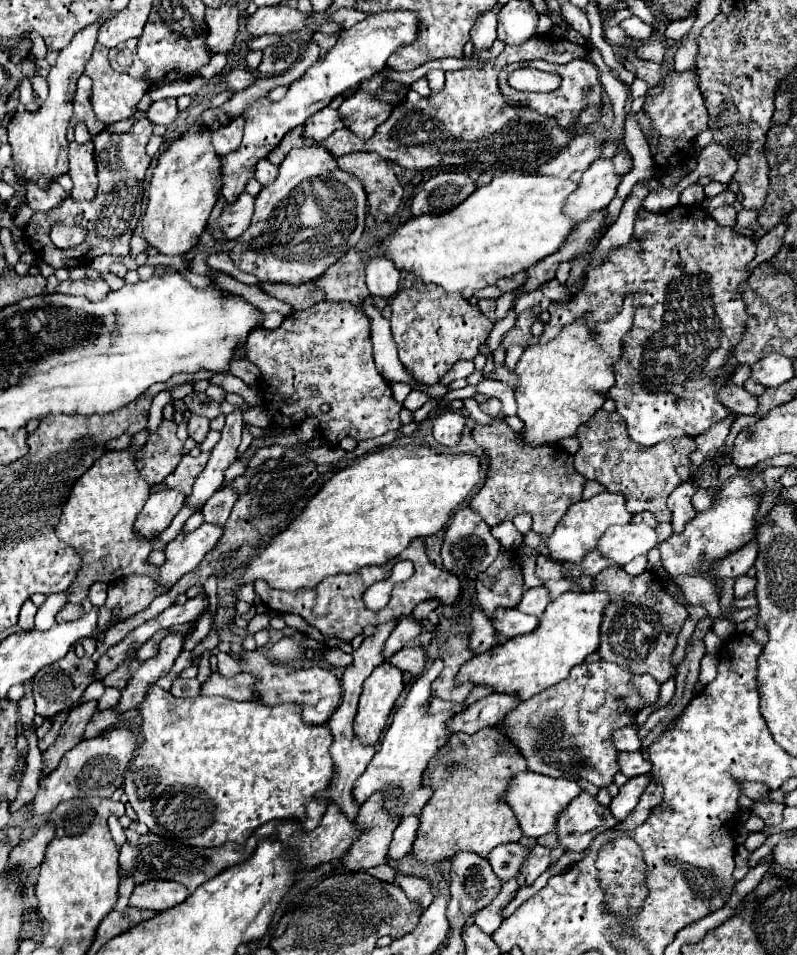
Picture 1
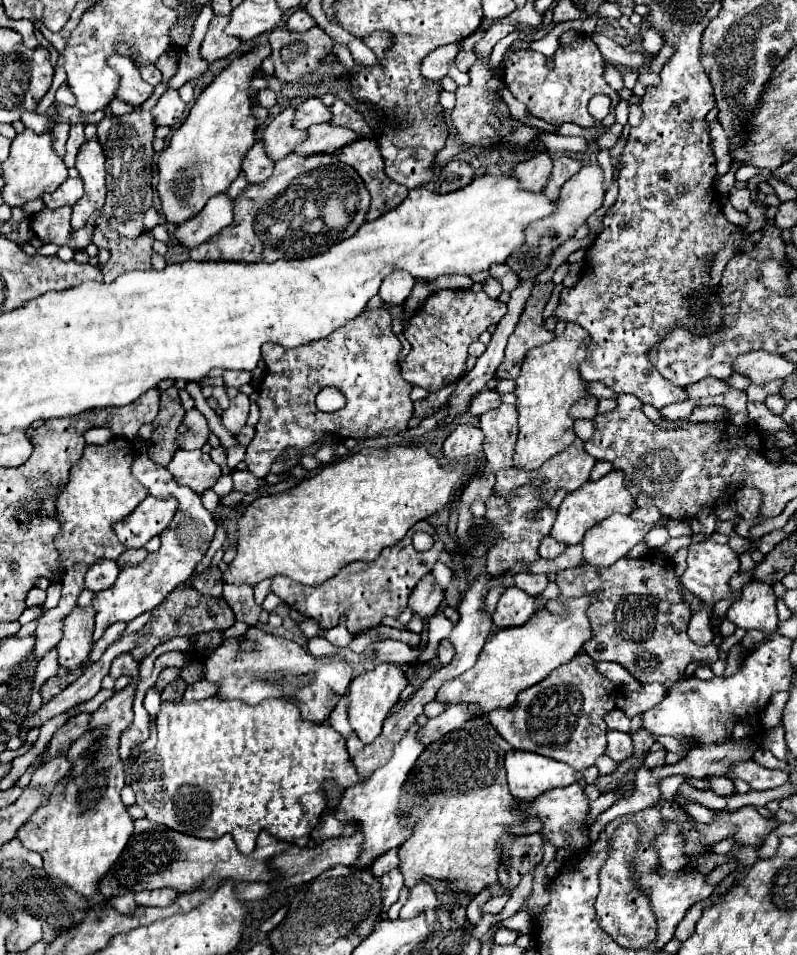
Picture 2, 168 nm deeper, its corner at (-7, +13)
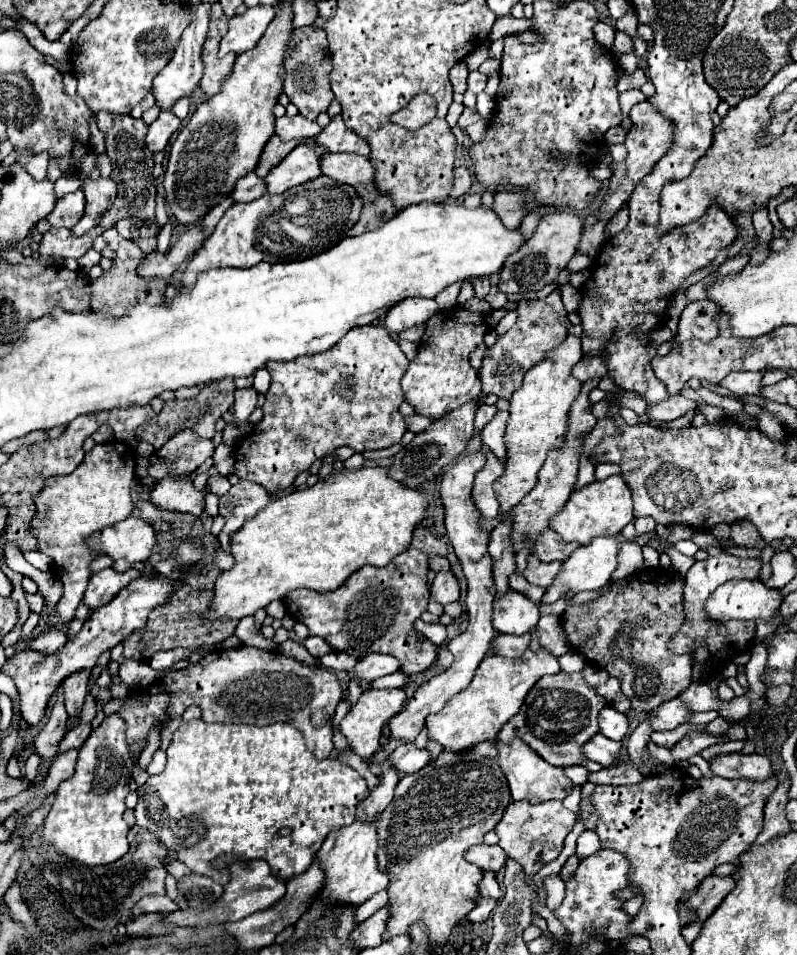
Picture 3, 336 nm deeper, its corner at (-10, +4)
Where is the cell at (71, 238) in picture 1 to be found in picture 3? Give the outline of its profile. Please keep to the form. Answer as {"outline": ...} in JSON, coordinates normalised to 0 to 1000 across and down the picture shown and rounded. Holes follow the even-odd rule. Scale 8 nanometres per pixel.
{"outline":[[[117,188],[117,191],[107,191],[104,193],[104,203],[109,207],[109,216],[107,216],[107,224],[99,230],[99,235],[92,239],[94,247],[104,247],[109,241],[119,239],[124,235],[124,228],[139,218],[139,214],[144,212],[147,205],[147,195],[142,188]]]}

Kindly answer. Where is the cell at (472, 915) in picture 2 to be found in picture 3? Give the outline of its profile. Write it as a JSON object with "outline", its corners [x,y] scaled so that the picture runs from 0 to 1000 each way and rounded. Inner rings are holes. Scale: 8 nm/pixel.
{"outline":[[[606,911],[606,919],[601,924],[601,936],[609,940],[629,940],[629,930],[626,930],[621,913]]]}

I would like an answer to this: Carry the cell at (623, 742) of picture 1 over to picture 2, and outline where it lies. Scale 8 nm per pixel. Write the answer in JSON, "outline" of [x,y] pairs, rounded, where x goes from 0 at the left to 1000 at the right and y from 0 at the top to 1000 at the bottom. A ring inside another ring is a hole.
{"outline":[[[780,742],[768,745],[768,749],[763,749],[763,753],[758,753],[758,755],[763,757],[763,763],[790,768],[790,753],[785,751],[785,747]]]}

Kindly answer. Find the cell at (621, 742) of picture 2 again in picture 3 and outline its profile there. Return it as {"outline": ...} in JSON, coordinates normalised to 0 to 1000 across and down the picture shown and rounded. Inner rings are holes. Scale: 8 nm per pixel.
{"outline":[[[747,769],[742,775],[737,775],[737,779],[731,779],[729,787],[734,794],[752,798],[757,804],[762,804],[762,802],[769,802],[777,798],[779,779],[772,775],[764,775],[757,769]]]}

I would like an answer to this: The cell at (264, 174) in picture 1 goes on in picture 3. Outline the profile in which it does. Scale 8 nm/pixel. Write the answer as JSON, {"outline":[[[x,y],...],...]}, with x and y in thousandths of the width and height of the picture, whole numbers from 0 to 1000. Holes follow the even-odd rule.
{"outline":[[[312,180],[297,191],[295,199],[290,201],[290,207],[295,214],[310,214],[327,207],[332,201],[335,201],[335,195],[330,193],[330,188],[320,180]]]}

